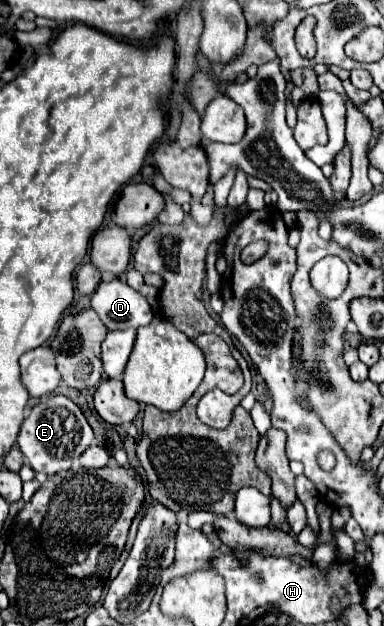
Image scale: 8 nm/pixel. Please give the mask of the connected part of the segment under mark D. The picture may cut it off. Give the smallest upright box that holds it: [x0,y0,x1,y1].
[91,278,155,330]

